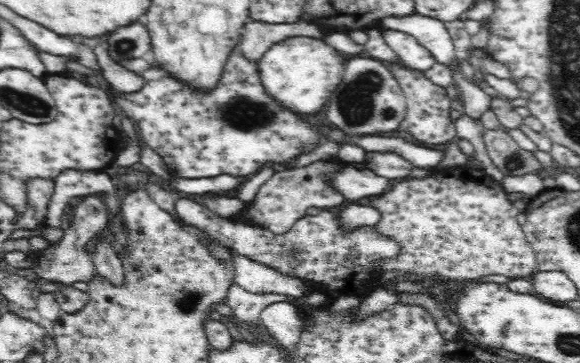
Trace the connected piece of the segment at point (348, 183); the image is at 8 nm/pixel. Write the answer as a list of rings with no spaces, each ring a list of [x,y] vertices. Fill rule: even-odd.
[[[345,167],[345,171],[336,173],[334,179],[337,179],[332,181],[334,187],[350,202],[371,195],[381,196],[389,187],[389,179],[380,177],[365,167]]]

